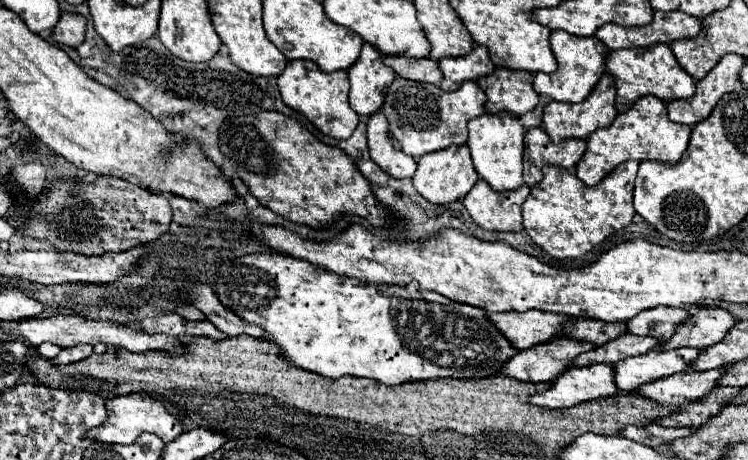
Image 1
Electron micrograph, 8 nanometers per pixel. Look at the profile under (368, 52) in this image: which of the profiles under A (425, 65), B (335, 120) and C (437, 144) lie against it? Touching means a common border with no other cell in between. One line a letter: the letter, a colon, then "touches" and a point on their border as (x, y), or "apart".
A: touches (388, 65)
B: touches (348, 96)
C: touches (386, 92)

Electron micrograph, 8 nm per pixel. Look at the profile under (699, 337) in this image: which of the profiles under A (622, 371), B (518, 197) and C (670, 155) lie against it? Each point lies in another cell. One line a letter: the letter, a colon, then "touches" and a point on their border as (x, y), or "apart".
A: touches (679, 348)
B: apart
C: apart

